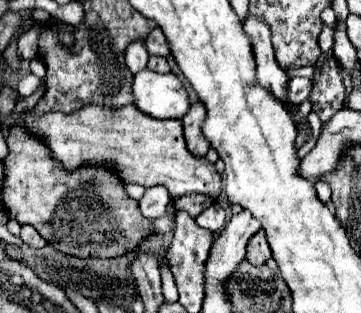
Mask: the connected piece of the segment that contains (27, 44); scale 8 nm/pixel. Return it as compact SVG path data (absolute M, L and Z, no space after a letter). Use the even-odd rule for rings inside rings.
M34 24L26 34L18 40L18 56L24 60L32 60L38 52L38 24Z

